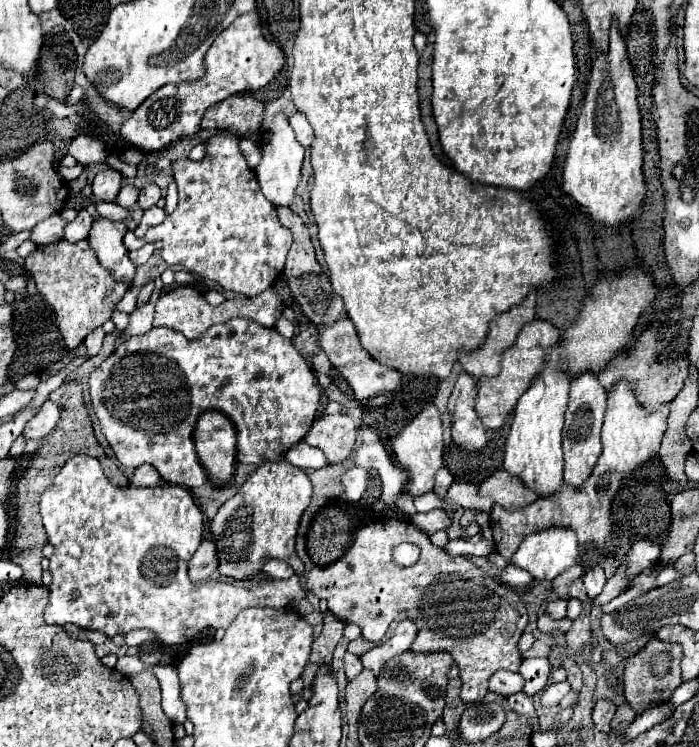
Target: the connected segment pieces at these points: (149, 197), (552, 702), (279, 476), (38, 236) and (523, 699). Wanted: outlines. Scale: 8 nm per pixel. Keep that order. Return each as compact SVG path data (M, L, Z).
M147 184L147 186L141 188L141 194L139 194L139 206L141 206L143 210L147 210L147 208L155 206L159 198L161 198L159 186L157 186L157 184Z
M555 682L551 686L547 686L547 690L541 692L541 706L547 706L547 708L553 708L553 706L559 706L561 698L571 690L569 682Z
M285 458L275 462L267 460L259 468L255 468L247 476L247 480L241 484L239 492L219 508L217 516L211 522L211 532L213 532L213 538L217 540L217 552L219 552L219 574L235 578L235 580L255 578L261 572L261 566L269 558L279 558L291 564L297 574L301 574L303 562L295 554L295 534L297 534L299 518L303 510L309 506L309 500L311 500L309 476L301 468L295 468L291 462L287 462Z
M53 214L53 218L45 218L45 222L39 222L37 226L33 226L33 230L31 230L31 240L33 240L37 246L53 244L53 242L61 240L63 226L65 226L65 220L63 220L59 214Z
M519 691L508 697L509 708L514 712L527 716L535 731L540 728L540 723L533 702L533 697L526 695L524 691Z

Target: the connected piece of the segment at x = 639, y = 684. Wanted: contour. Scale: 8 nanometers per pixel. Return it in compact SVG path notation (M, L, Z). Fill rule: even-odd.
M651 638L637 654L633 654L627 664L625 664L625 676L623 676L623 682L625 682L625 700L631 704L631 708L639 714L647 712L649 708L653 706L659 706L663 704L667 698L671 698L671 694L675 692L677 686L683 684L681 680L681 668L679 668L679 662L681 662L681 646L679 644L673 644L673 642L663 642L659 638ZM667 650L671 654L671 670L667 676L663 678L655 678L651 672L649 672L649 666L647 666L647 658L651 658L651 654L657 654L657 652L663 652Z

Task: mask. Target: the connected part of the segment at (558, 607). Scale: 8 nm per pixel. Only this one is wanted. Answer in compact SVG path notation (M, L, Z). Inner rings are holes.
M559 598L559 600L551 602L551 604L545 608L545 612L547 612L553 620L563 620L565 614L567 614L567 600Z

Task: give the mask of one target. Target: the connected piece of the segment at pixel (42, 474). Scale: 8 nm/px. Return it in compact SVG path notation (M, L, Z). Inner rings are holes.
M69 410L63 414L61 422L57 424L57 430L53 434L49 434L43 442L43 446L31 456L31 462L29 466L25 468L25 474L21 476L21 480L17 482L17 488L15 488L15 494L17 494L17 526L15 526L15 538L13 538L13 548L11 548L11 560L15 564L19 564L23 568L23 580L29 582L29 584L41 585L42 584L42 567L41 560L43 559L43 546L49 542L47 540L47 532L43 528L43 522L41 522L41 516L39 516L39 498L41 494L45 492L47 486L51 486L55 474L61 470L61 466L77 456L77 454L85 454L85 444L87 444L87 452L97 456L99 462L103 462L103 470L105 470L105 476L115 484L115 486L127 486L129 484L129 478L121 472L121 468L117 468L117 462L113 458L109 458L105 452L97 454L99 450L99 444L95 440L95 434L93 434L93 426L91 426L91 418L87 416L87 412L81 412L81 410Z

